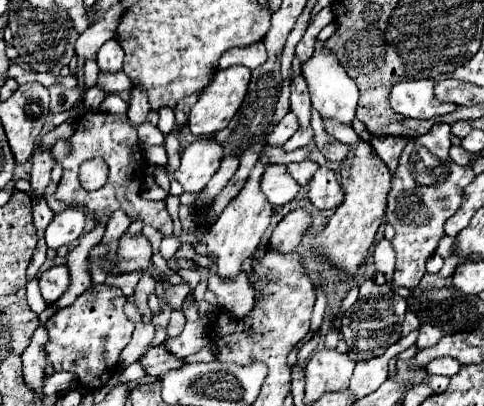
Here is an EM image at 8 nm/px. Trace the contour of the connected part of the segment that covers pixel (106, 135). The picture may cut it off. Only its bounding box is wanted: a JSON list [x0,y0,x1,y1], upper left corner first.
[50,111,172,237]

